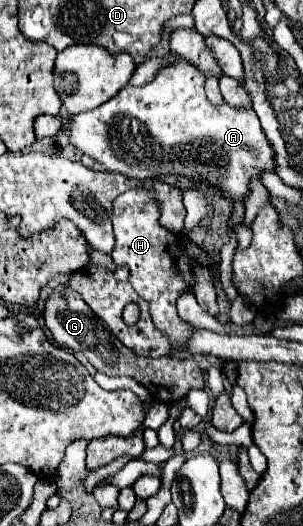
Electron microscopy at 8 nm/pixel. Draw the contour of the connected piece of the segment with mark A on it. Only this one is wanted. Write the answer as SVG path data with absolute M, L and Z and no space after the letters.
M178 57L176 63L170 63L170 65L166 65L166 67L160 67L158 75L156 75L150 83L146 83L146 85L142 85L142 87L126 85L116 97L112 97L110 101L106 101L106 103L100 105L98 109L86 111L86 113L78 113L78 115L72 115L72 117L64 117L66 121L64 121L64 125L62 125L62 131L68 135L70 143L72 143L78 151L82 151L84 155L88 155L88 157L96 159L98 163L102 163L102 165L106 167L106 171L122 173L122 175L126 175L126 177L130 177L130 179L140 179L140 181L144 181L144 179L162 179L162 177L166 177L166 175L182 175L182 177L188 177L188 179L194 177L194 179L208 181L208 183L220 187L226 197L246 199L246 195L248 195L248 191L250 191L250 189L248 189L250 177L252 177L254 173L260 175L260 173L264 173L266 169L274 169L274 153L272 153L272 149L270 149L266 137L262 135L262 127L260 127L260 121L258 121L254 109L234 109L234 107L230 107L230 105L222 105L222 107L210 105L210 101L206 99L206 93L204 93L204 81L206 81L204 75L202 75L194 65L190 65L186 59Z

